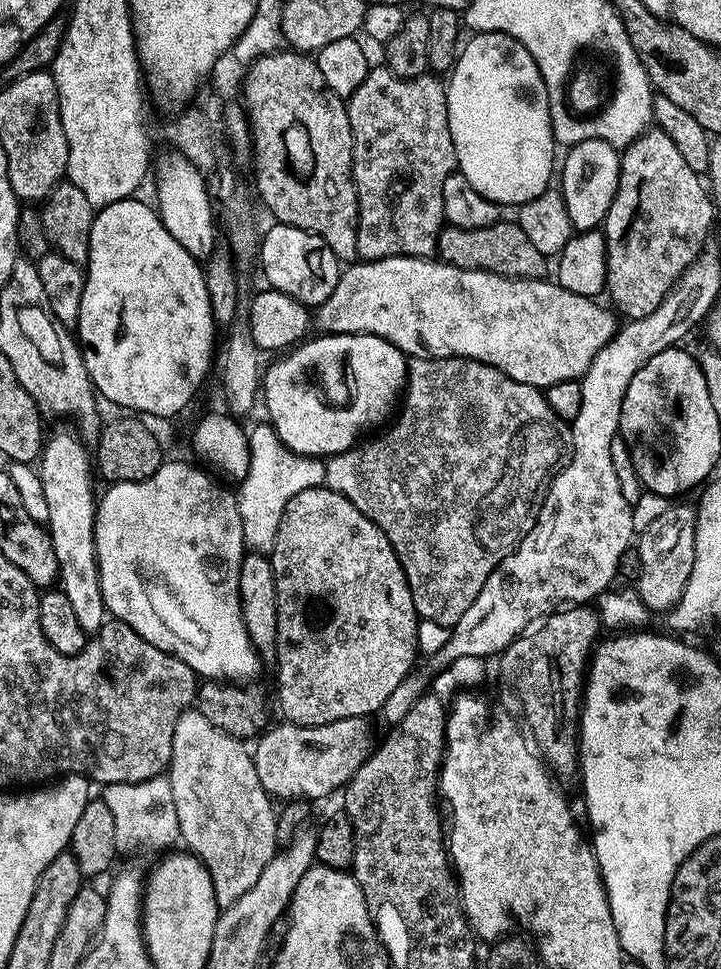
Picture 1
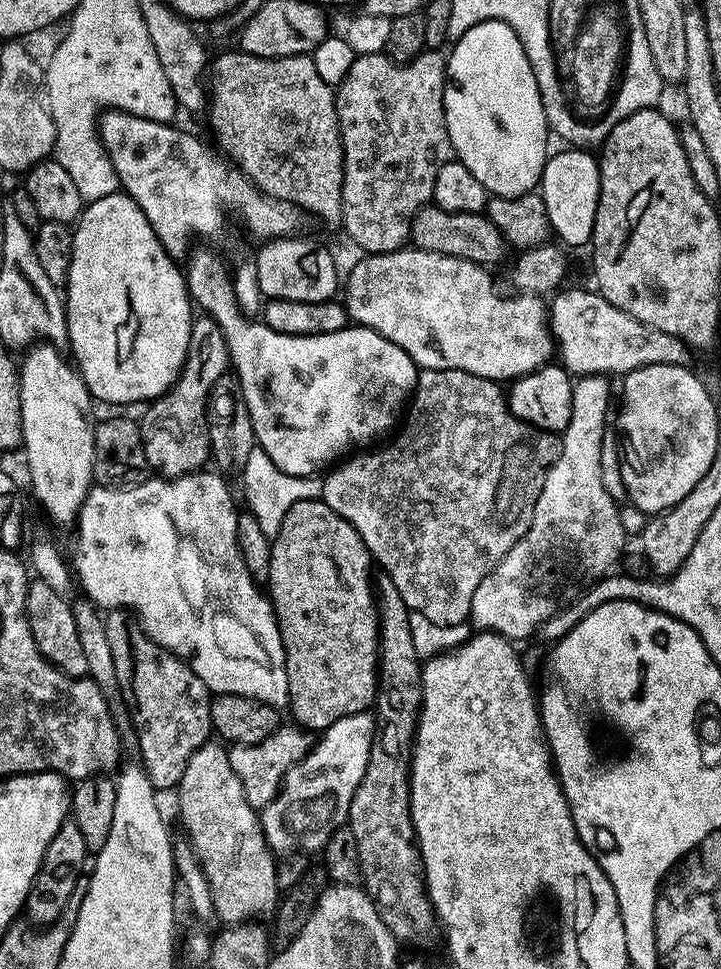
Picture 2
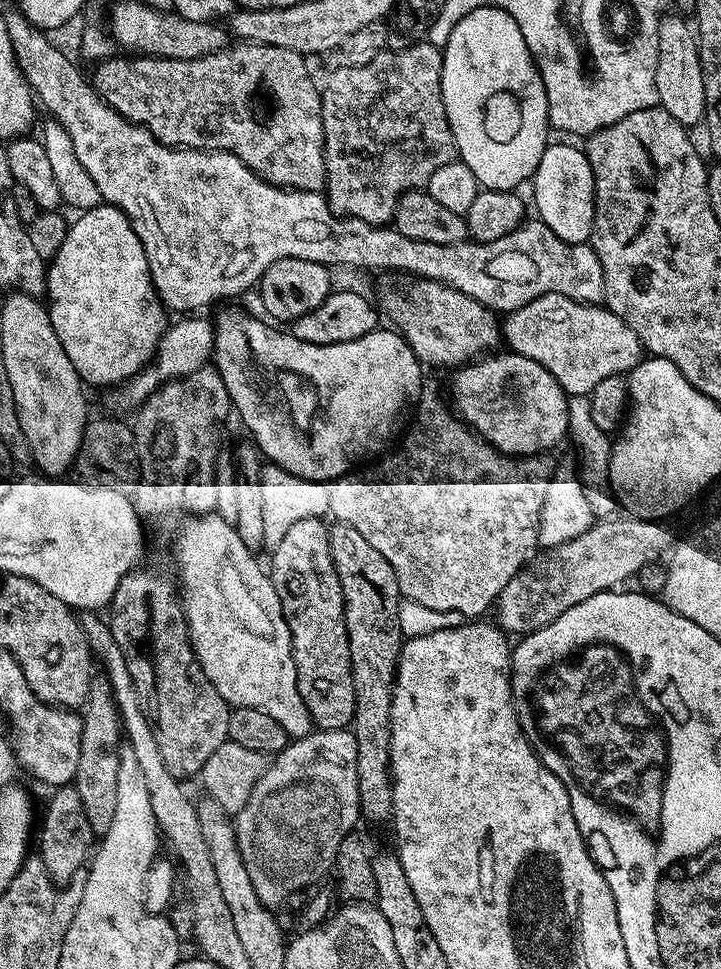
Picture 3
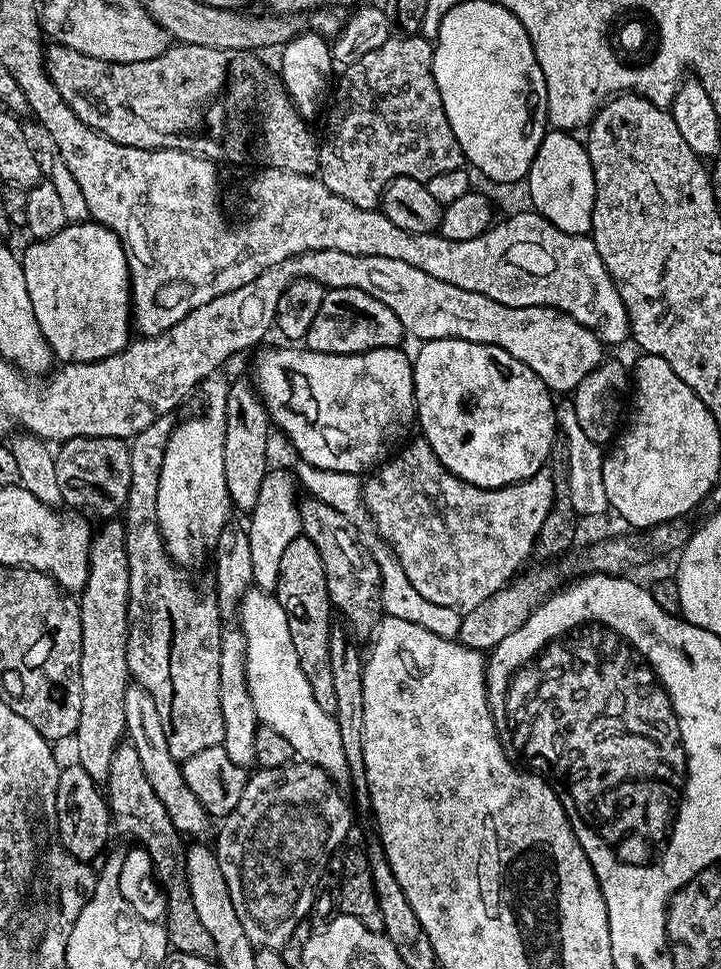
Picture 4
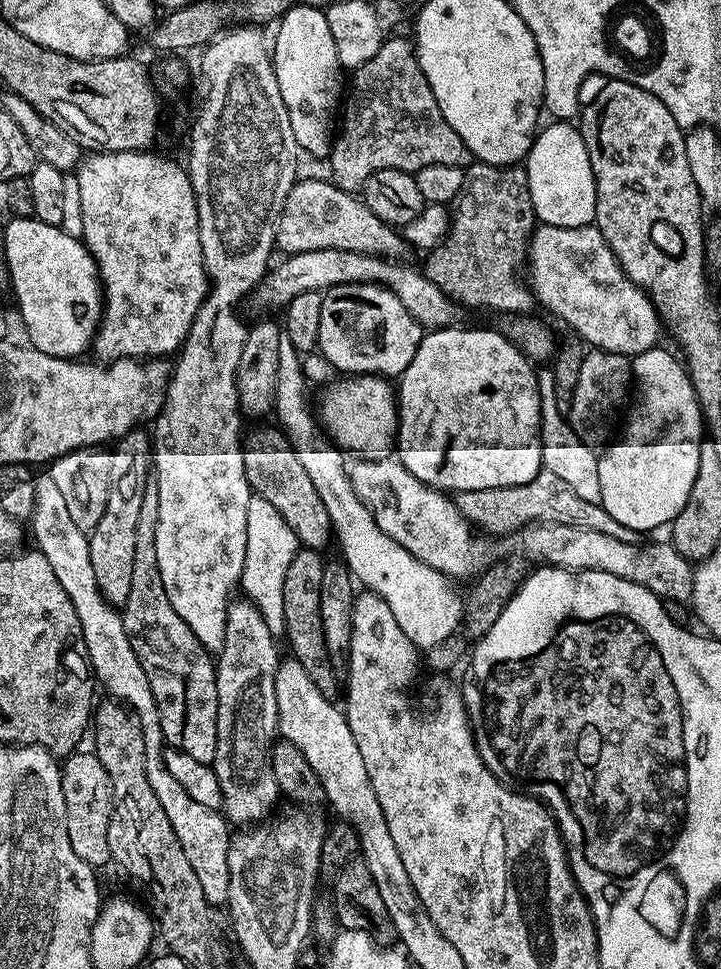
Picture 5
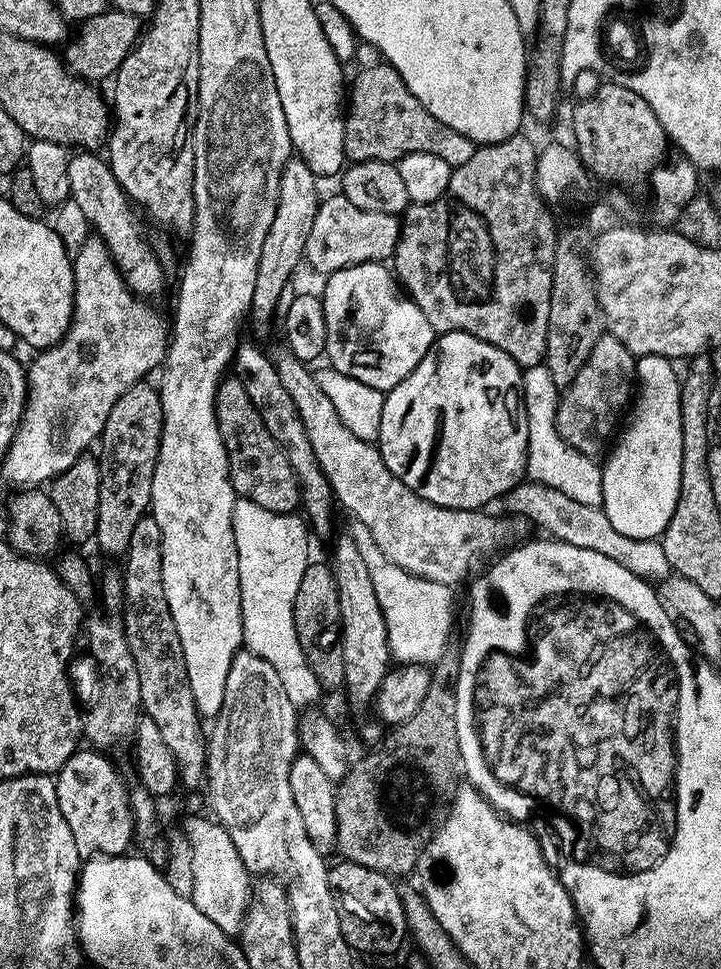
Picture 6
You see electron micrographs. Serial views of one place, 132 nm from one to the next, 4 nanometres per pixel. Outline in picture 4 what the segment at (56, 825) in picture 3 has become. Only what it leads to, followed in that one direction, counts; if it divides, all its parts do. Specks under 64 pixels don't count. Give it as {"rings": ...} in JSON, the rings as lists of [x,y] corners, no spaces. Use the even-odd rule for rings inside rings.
{"rings":[[[79,762],[65,763],[60,769],[60,777],[58,778],[58,794],[56,795],[56,813],[58,814],[58,834],[62,846],[76,860],[85,862],[95,861],[95,856],[105,851],[104,843],[108,840],[108,822],[110,826],[110,809],[105,793],[102,791],[101,785],[94,778],[90,778],[90,774],[86,774],[86,770],[82,770]]]}

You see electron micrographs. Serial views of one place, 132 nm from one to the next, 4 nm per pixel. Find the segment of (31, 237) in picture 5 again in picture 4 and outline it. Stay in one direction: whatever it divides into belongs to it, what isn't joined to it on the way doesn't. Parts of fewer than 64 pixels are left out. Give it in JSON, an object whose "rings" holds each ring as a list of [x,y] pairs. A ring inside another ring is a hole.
{"rings":[[[70,222],[66,227],[45,240],[37,240],[29,243],[29,248],[22,252],[22,263],[26,274],[26,290],[30,290],[30,303],[34,305],[34,318],[38,318],[38,326],[42,326],[42,334],[52,348],[52,355],[57,361],[70,364],[89,364],[95,360],[101,360],[107,356],[118,354],[127,348],[130,343],[128,336],[128,324],[130,328],[130,305],[132,293],[130,291],[130,277],[128,274],[128,254],[124,251],[119,236],[116,236],[104,224],[95,222]]]}

